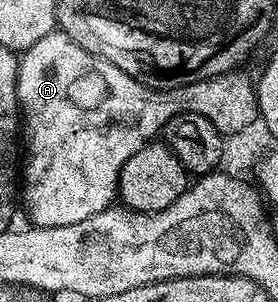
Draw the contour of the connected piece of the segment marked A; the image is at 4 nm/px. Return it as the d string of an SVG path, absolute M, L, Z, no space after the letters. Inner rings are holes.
M60 31L48 33L43 39L39 39L39 42L33 44L31 48L24 50L18 62L17 101L23 133L24 136L25 133L27 135L27 145L25 147L24 144L23 147L25 165L23 161L21 171L23 176L21 183L21 203L25 205L27 215L31 219L30 224L36 228L43 226L67 226L68 224L79 223L82 219L89 219L91 215L98 214L99 211L110 208L118 196L118 177L122 173L122 167L126 165L127 159L135 155L136 151L141 150L153 138L156 138L162 132L164 125L173 117L185 113L203 115L204 118L209 119L211 123L215 124L216 129L221 132L222 136L226 137L235 133L235 131L242 130L242 128L254 121L257 116L260 116L254 78L252 76L249 77L243 72L243 69L236 69L231 72L225 72L223 75L208 77L206 80L197 80L195 83L183 84L177 88L147 89L136 77L127 75L126 72L120 71L114 64L107 63L101 57L85 51L78 44L74 43L67 34Z

